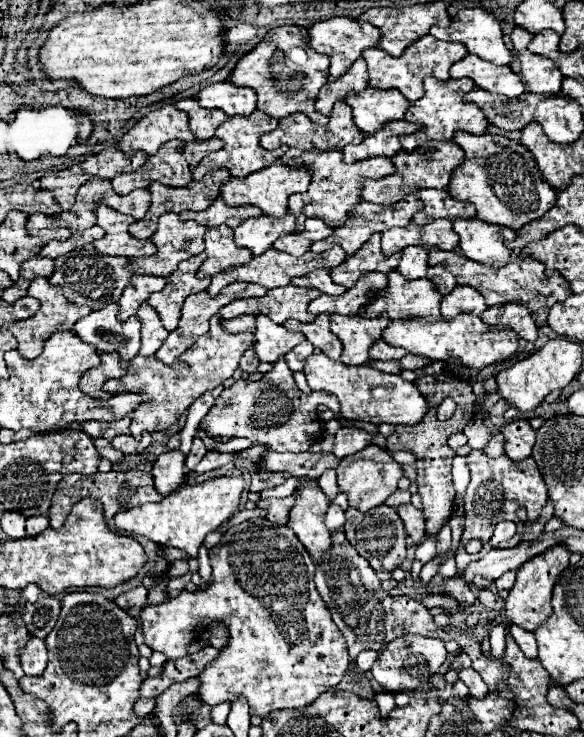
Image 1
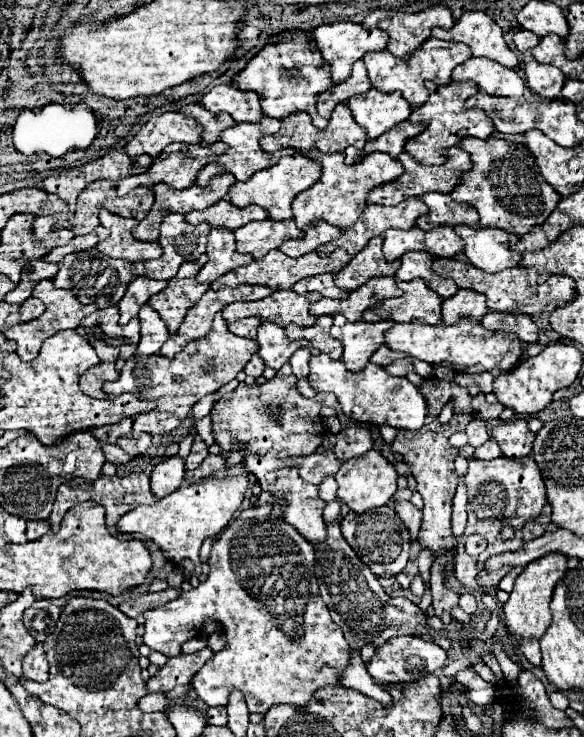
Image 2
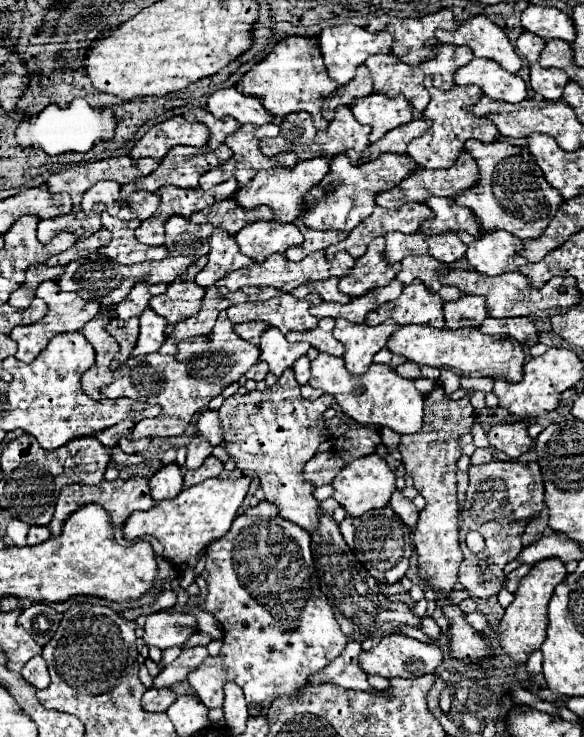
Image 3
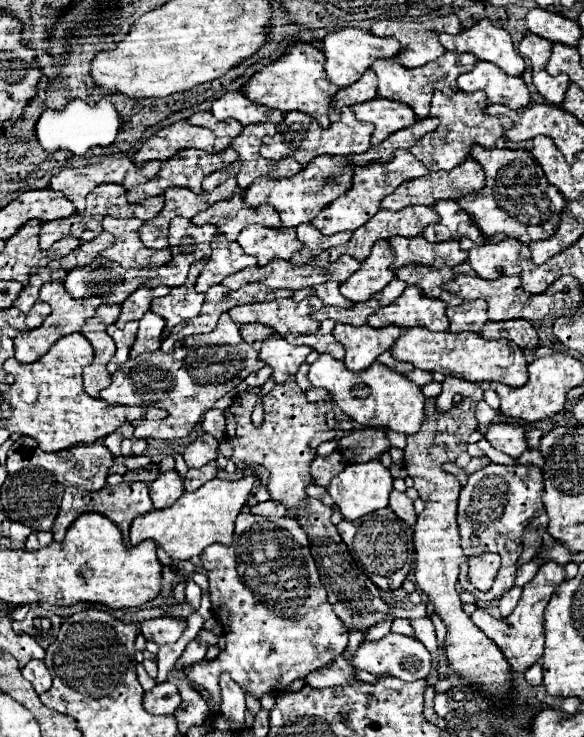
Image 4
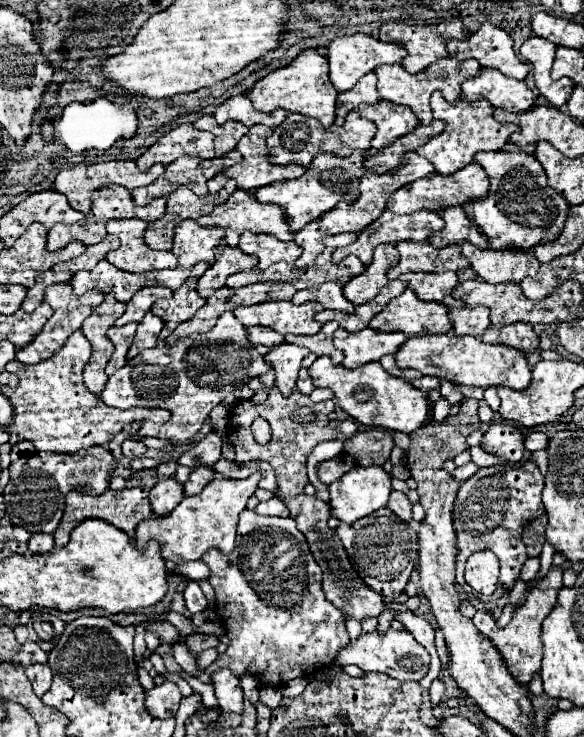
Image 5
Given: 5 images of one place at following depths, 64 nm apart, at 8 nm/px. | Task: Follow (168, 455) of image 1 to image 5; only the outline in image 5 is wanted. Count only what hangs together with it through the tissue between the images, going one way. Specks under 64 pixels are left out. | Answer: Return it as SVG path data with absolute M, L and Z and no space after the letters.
M170 476L166 480L160 480L152 490L150 490L150 504L154 514L164 516L168 514L172 508L176 508L176 504L184 498L184 490L182 484Z

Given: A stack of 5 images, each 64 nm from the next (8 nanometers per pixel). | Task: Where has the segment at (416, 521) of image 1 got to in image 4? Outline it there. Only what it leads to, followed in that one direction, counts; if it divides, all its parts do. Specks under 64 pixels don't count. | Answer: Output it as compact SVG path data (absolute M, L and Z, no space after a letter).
M392 490L390 494L390 504L388 504L394 514L398 518L402 518L408 526L414 526L416 524L416 512L414 512L414 504L412 500L404 494L404 492L398 492L398 490Z

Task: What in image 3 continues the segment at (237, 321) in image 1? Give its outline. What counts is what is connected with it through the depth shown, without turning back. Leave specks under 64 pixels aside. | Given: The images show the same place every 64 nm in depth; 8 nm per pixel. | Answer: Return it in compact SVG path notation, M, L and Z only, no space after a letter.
M254 320L254 322L242 322L242 324L236 324L234 326L234 332L244 338L244 340L256 340L260 338L260 334L264 332L264 328L268 328L268 324L260 322L260 320Z

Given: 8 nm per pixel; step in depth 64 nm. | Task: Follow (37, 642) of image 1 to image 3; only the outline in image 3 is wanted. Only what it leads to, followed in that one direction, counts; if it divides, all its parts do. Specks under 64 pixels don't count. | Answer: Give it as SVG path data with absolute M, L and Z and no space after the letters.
M38 654L32 656L24 668L20 670L20 674L24 676L24 680L36 688L46 688L50 684L50 676L48 676L48 668L46 668L46 660Z

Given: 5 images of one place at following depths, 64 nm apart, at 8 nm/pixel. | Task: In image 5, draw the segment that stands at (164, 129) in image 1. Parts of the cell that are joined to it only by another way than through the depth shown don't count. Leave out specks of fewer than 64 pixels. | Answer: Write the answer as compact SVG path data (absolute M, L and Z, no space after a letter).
M180 124L174 130L160 136L156 144L136 160L140 170L148 170L152 164L170 164L178 156L194 154L200 158L214 158L214 136L212 132L196 130L192 124Z

